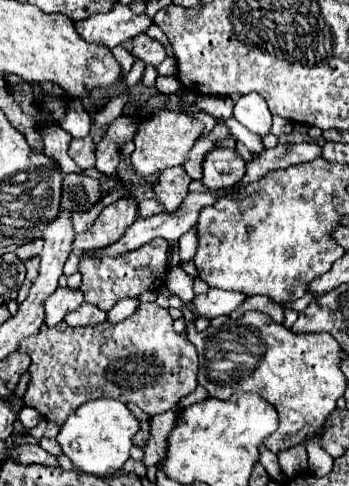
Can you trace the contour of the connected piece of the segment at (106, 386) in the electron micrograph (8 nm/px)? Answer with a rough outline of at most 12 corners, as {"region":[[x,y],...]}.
{"region":[[168,309],[42,325],[26,405],[58,425],[100,397],[144,413],[198,385]]}

